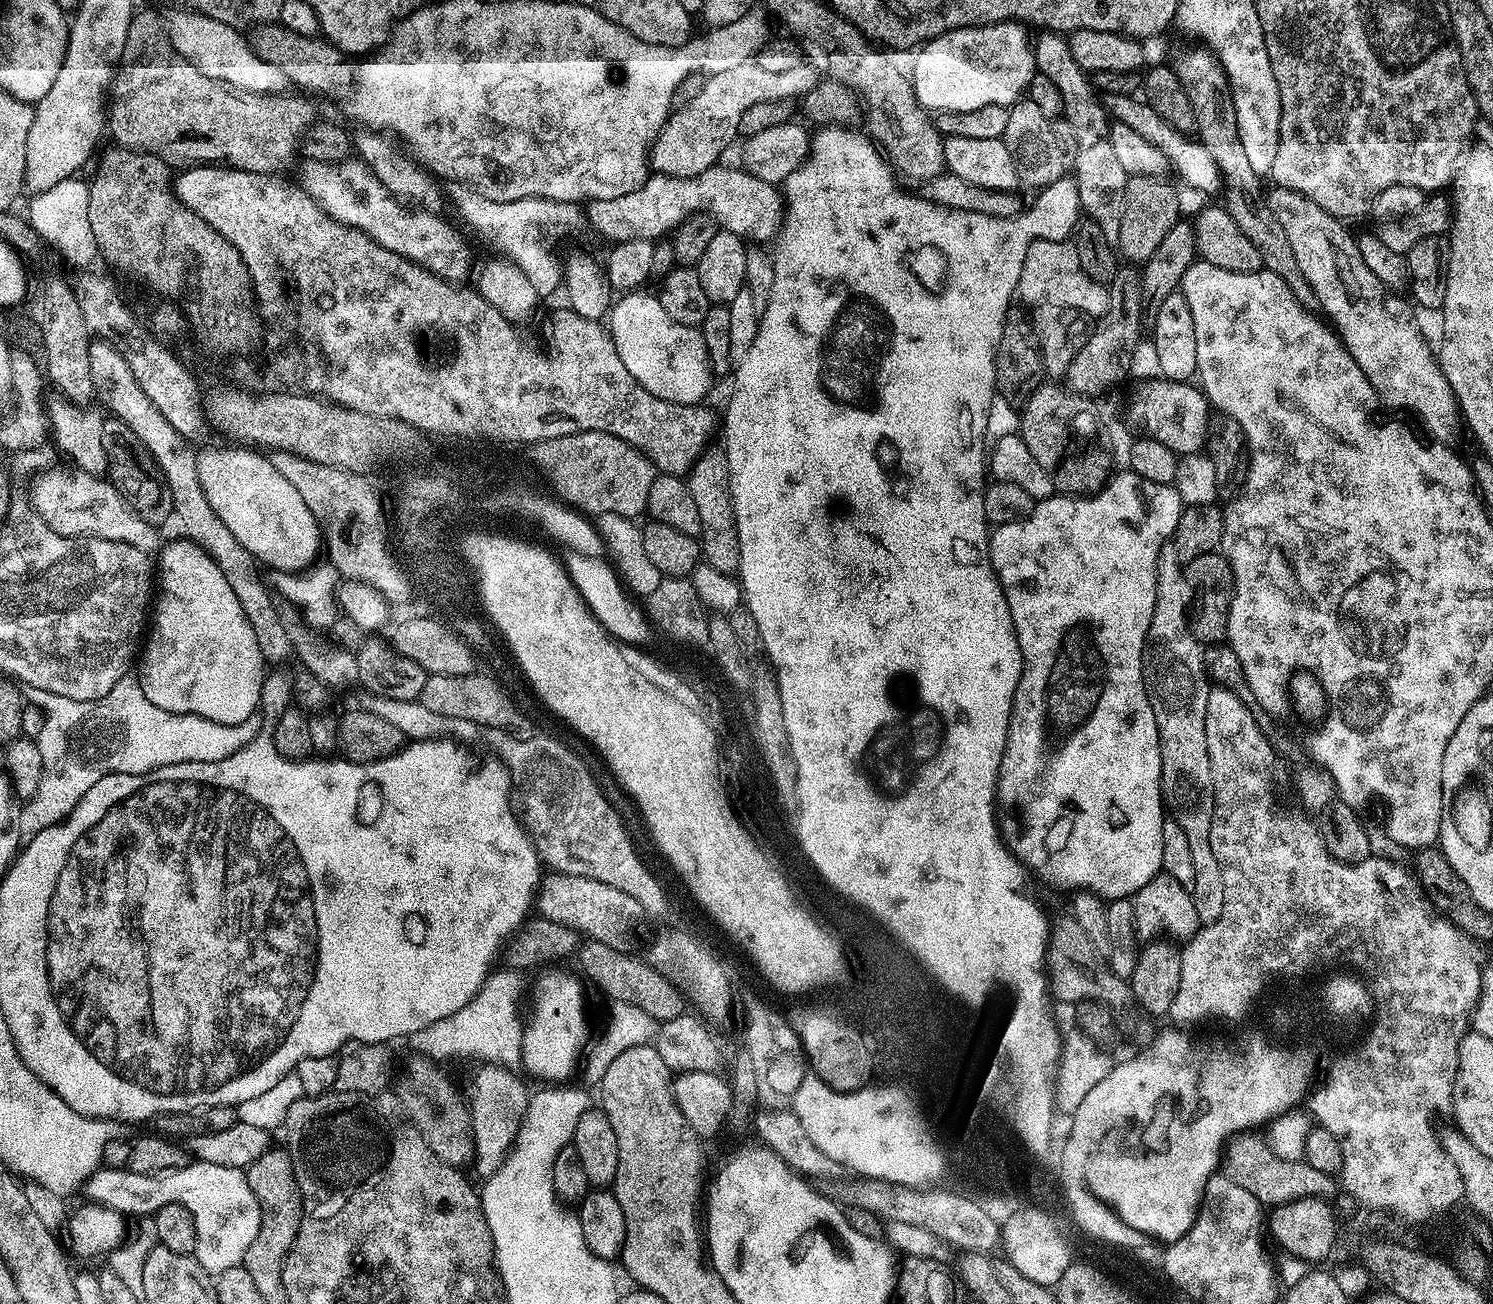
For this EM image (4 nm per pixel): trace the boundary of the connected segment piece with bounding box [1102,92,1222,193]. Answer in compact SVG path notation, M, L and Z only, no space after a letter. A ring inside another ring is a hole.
M1116 92L1113 96L1104 96L1102 100L1104 109L1107 110L1109 117L1115 123L1122 126L1130 126L1134 134L1142 134L1146 142L1152 146L1158 146L1166 154L1168 160L1180 171L1180 176L1192 188L1197 188L1200 192L1219 193L1222 188L1222 177L1216 168L1214 158L1210 158L1210 150L1202 146L1195 139L1189 138L1185 133L1174 130L1170 122L1166 122L1159 114L1148 105L1148 101L1143 98L1135 100L1132 96L1123 96L1122 93Z

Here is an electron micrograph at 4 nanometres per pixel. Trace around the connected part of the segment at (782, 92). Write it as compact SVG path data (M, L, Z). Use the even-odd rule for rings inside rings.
M754 62L734 66L731 70L721 70L718 74L711 74L705 79L701 92L691 102L679 105L669 115L664 123L664 129L658 134L658 138L652 144L650 168L653 173L662 176L686 177L694 174L702 174L702 170L710 170L721 163L720 155L732 144L732 139L740 136L740 123L742 114L749 106L757 102L774 102L775 100L791 100L803 97L818 82L818 75L807 62L801 62L790 66L790 70L771 71L762 70Z

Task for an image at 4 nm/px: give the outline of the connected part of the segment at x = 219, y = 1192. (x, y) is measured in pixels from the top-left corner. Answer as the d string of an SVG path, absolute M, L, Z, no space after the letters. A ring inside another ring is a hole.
M196 1160L186 1167L163 1174L138 1174L125 1168L105 1168L96 1170L84 1187L85 1193L91 1201L104 1204L108 1208L121 1212L125 1216L155 1215L162 1206L167 1204L181 1204L194 1214L194 1230L198 1230L198 1246L194 1253L197 1262L208 1272L219 1274L222 1270L230 1270L243 1265L246 1250L250 1250L250 1242L258 1235L260 1225L260 1207L258 1198L254 1198L254 1190L250 1190L250 1182L245 1169L230 1166L214 1166L210 1162Z

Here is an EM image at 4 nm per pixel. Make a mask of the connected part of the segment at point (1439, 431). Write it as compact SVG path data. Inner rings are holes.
M1279 186L1273 189L1273 192L1271 189L1267 193L1266 199L1274 210L1274 218L1282 222L1282 230L1286 230L1286 238L1290 238L1294 258L1298 258L1298 270L1302 270L1302 278L1306 278L1306 282L1312 287L1314 300L1324 307L1323 315L1330 321L1331 327L1340 337L1350 358L1358 362L1358 370L1362 370L1370 386L1374 386L1379 403L1413 412L1414 415L1420 416L1421 422L1428 427L1428 432L1432 435L1429 437L1433 441L1447 441L1448 432L1454 431L1458 426L1461 427L1460 403L1456 400L1450 382L1446 382L1446 374L1442 374L1440 361L1433 345L1431 348L1427 338L1420 333L1420 324L1412 313L1413 305L1407 299L1404 301L1400 297L1403 295L1397 294L1387 284L1378 282L1378 278L1374 278L1374 270L1366 266L1358 250L1356 236L1344 229L1343 219L1332 216L1326 210L1322 210L1322 206L1310 202L1310 198L1294 190Z

